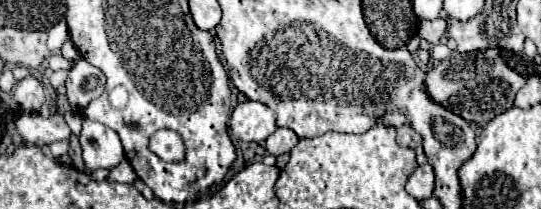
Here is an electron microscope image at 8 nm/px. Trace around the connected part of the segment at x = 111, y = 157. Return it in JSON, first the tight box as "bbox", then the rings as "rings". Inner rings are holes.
{"bbox":[79,119,125,173],"rings":[[[83,119],[83,131],[79,141],[83,147],[87,173],[93,173],[97,169],[113,169],[125,159],[119,135],[113,129],[91,119]]]}

